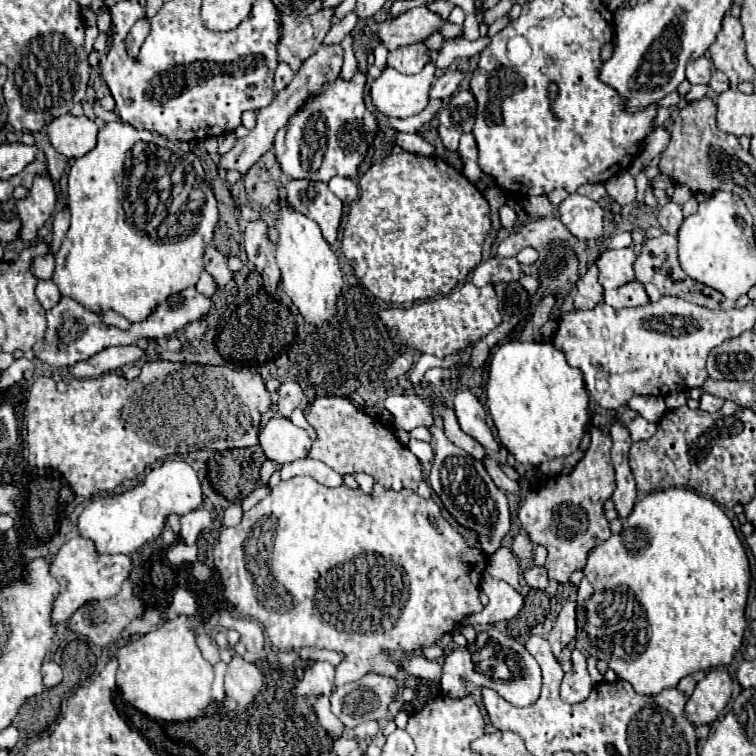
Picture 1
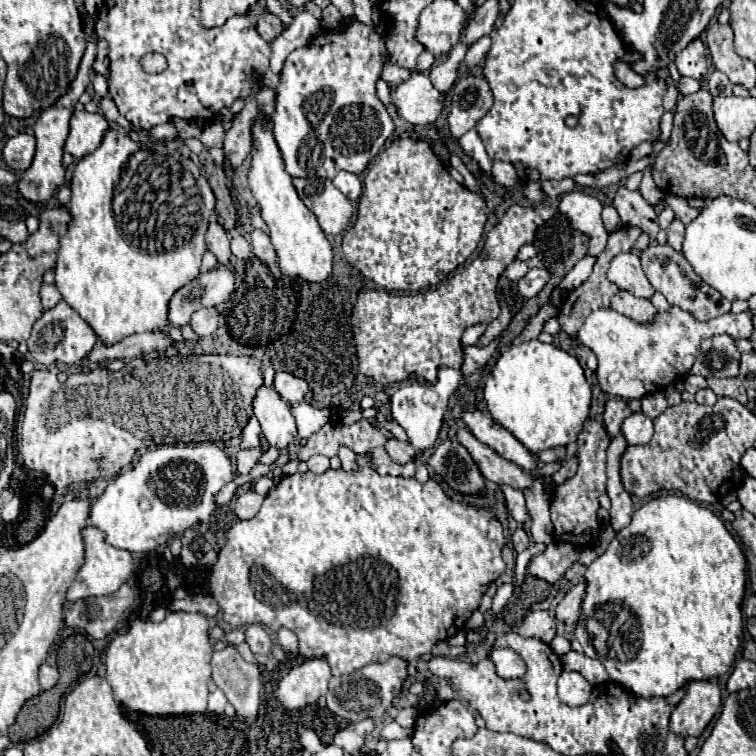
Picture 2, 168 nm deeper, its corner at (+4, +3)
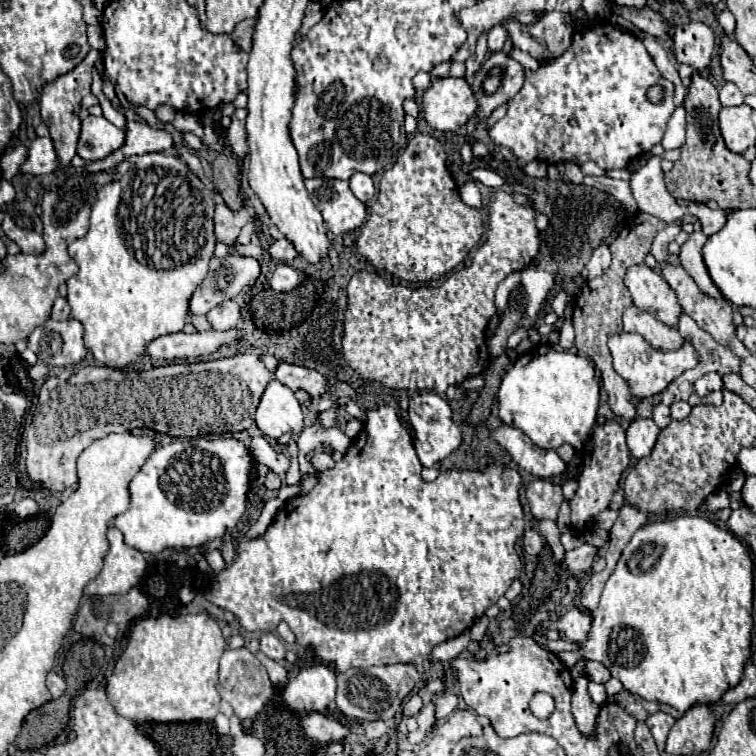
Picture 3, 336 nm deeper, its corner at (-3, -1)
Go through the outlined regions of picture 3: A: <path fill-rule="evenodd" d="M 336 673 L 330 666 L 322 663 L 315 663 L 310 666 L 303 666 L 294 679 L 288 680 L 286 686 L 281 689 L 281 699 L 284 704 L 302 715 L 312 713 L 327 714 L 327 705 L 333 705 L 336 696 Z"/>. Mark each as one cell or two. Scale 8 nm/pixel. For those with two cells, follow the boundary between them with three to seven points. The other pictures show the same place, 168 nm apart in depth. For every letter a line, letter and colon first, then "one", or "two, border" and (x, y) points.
A: one

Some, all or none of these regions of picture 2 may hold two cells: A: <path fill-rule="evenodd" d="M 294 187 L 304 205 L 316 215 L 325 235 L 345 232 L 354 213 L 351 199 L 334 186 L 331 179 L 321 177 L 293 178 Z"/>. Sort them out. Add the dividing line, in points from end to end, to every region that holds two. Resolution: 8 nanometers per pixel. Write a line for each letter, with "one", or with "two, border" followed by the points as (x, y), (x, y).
A: one

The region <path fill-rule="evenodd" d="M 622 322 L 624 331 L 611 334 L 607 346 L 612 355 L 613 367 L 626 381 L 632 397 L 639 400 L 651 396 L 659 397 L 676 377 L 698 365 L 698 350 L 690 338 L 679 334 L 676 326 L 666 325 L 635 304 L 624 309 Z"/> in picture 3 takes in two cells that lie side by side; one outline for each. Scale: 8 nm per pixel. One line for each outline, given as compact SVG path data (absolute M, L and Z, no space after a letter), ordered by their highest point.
M635 304L624 309L622 322L624 331L639 333L656 349L675 350L684 342L676 326L666 325Z
M623 331L611 334L607 346L615 371L626 381L631 396L639 400L651 396L659 397L676 377L695 368L699 363L699 352L690 338L684 338L678 349L661 350L650 345L639 333Z

